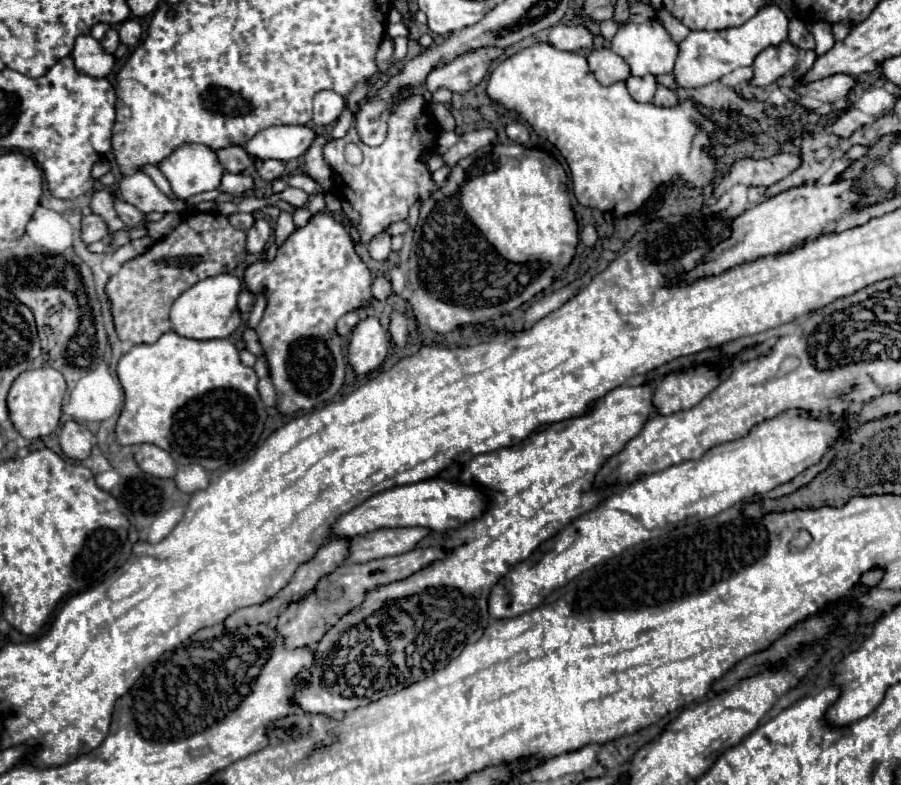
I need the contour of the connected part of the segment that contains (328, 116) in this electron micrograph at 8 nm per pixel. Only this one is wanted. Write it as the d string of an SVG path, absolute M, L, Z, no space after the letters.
M322 90L314 96L314 118L312 122L316 126L328 126L328 124L334 124L338 120L338 116L342 114L346 106L346 100L332 92L332 90Z

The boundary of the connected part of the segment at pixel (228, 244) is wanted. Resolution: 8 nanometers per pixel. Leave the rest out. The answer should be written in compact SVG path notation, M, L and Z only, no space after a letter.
M192 212L182 218L182 222L170 232L170 236L152 244L144 254L126 262L118 274L114 274L106 286L108 298L112 302L112 314L120 336L136 338L138 344L154 344L162 334L170 330L170 306L172 302L196 282L218 276L224 272L232 272L240 262L246 260L246 232L234 228L226 216L218 212Z

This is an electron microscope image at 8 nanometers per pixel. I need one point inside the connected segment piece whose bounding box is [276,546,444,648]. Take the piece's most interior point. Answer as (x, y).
(303, 623)

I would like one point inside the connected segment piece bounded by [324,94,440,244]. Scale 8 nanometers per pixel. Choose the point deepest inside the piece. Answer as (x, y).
(382, 188)

